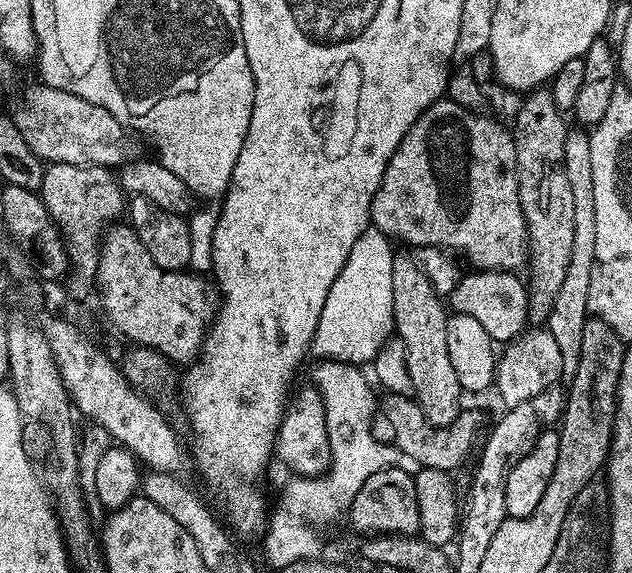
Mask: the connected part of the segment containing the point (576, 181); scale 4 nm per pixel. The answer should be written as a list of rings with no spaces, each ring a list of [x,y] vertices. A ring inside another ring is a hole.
[[[572,129],[568,133],[564,148],[564,170],[569,180],[570,191],[573,194],[573,250],[570,253],[569,266],[565,271],[565,280],[562,281],[561,288],[557,292],[557,298],[553,300],[553,308],[545,319],[545,329],[551,333],[553,340],[557,340],[557,349],[561,352],[563,378],[567,380],[571,379],[577,372],[577,360],[581,356],[581,331],[585,328],[589,317],[587,308],[589,304],[589,280],[593,276],[595,253],[597,252],[597,212],[593,208],[593,166],[589,164],[589,144],[591,139],[582,129],[576,129]]]

